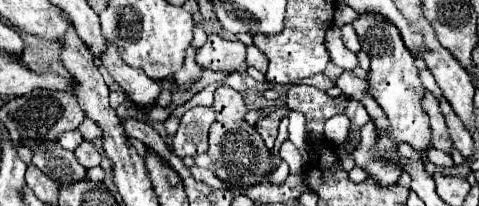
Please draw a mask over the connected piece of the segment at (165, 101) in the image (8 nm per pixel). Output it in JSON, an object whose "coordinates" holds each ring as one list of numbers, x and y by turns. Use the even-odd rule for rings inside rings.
{"coordinates":[[164,79,164,81,158,81,158,83,160,83,162,91,160,91,160,97,156,99,156,105,164,107,164,109,168,109,168,107,172,105,172,83,170,83,168,79]]}

